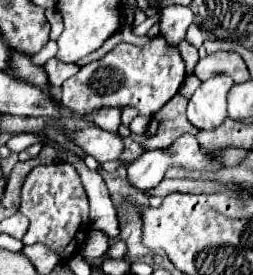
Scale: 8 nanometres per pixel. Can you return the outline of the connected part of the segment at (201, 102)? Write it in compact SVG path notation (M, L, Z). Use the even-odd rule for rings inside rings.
M212 76L202 82L188 102L188 122L200 130L218 128L226 120L226 96L232 84L230 76Z

